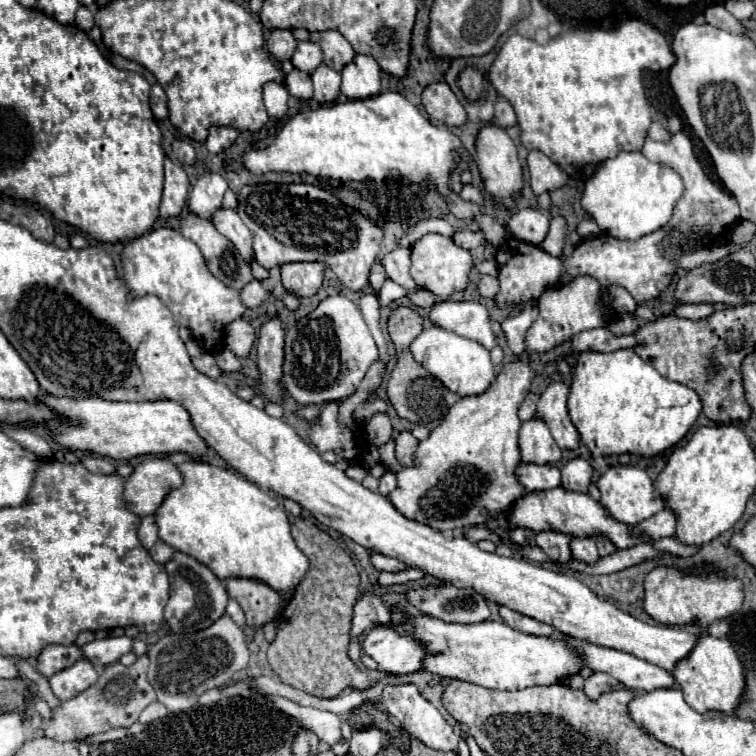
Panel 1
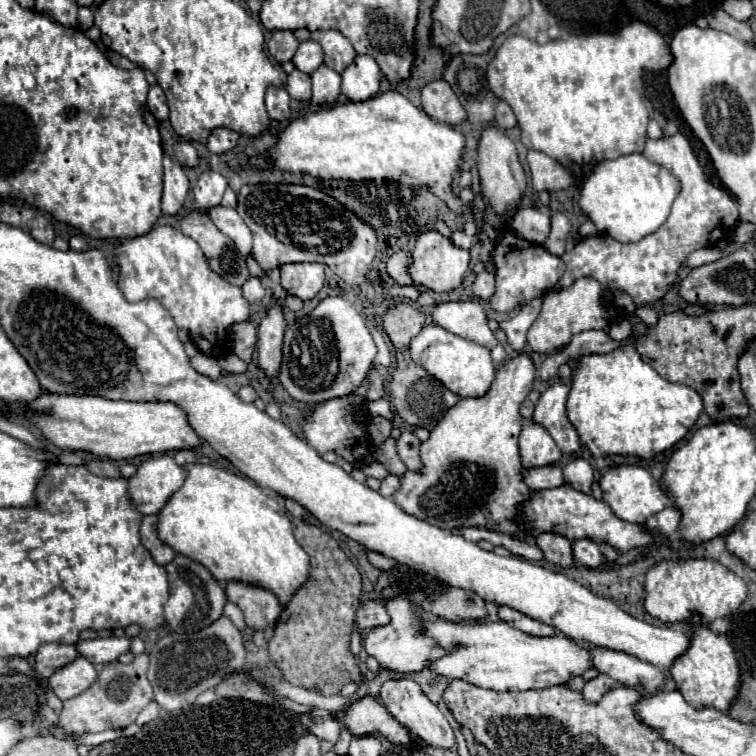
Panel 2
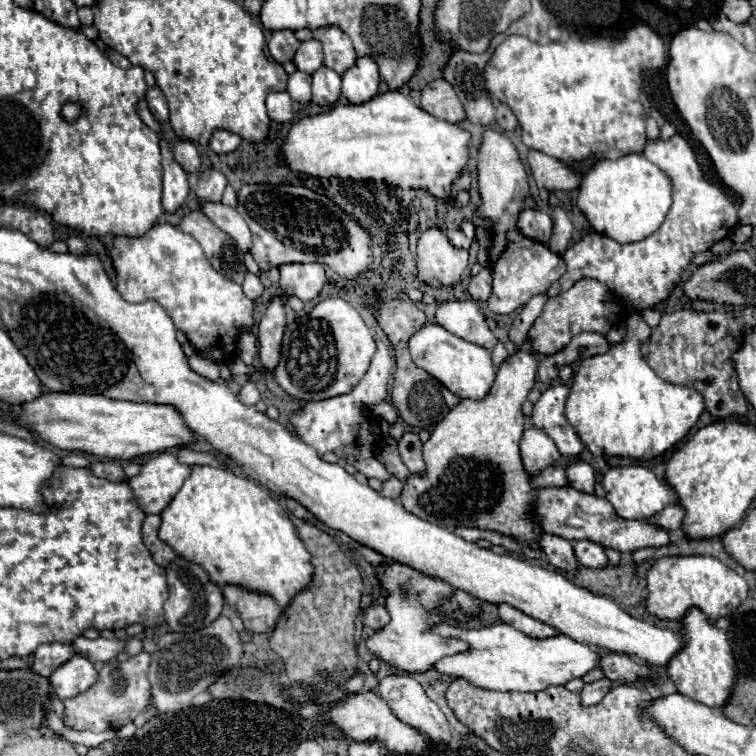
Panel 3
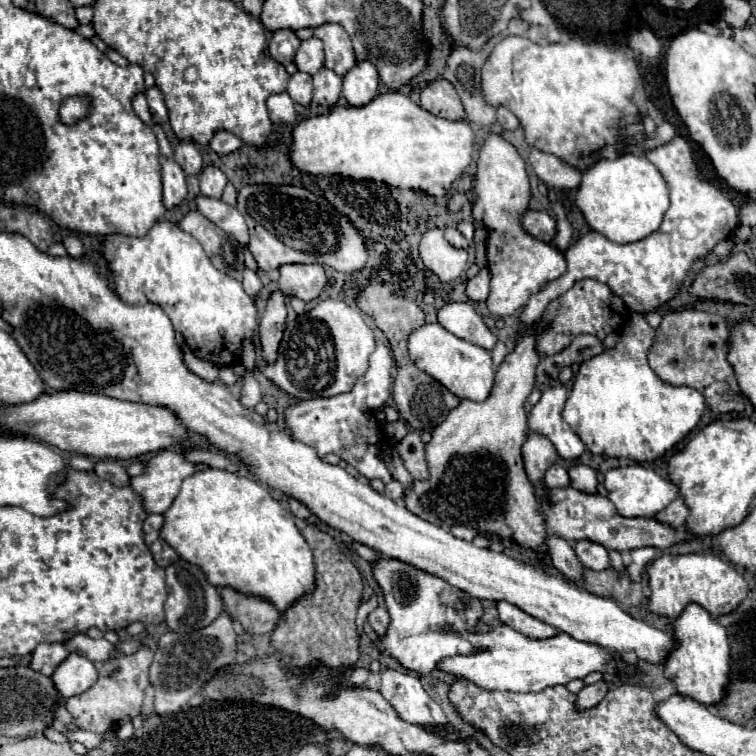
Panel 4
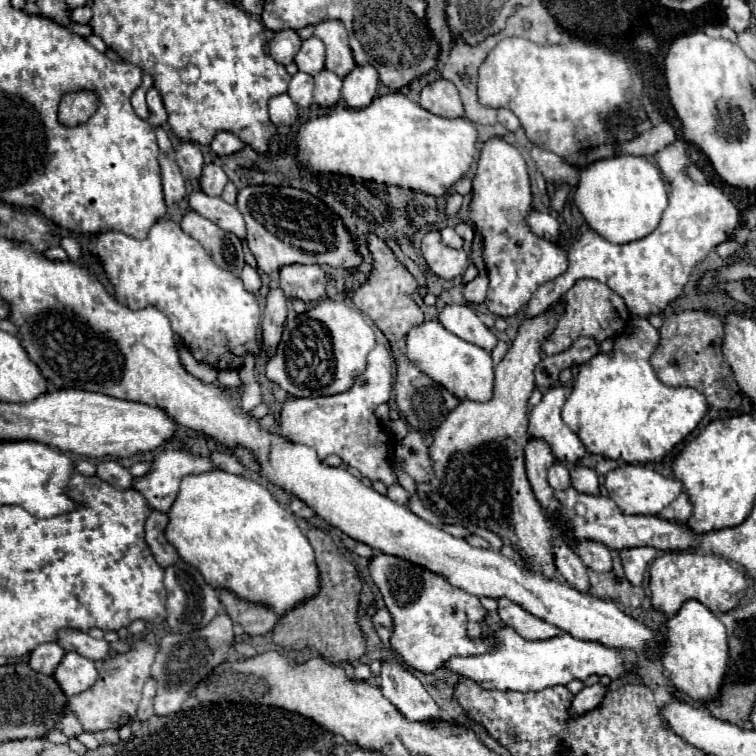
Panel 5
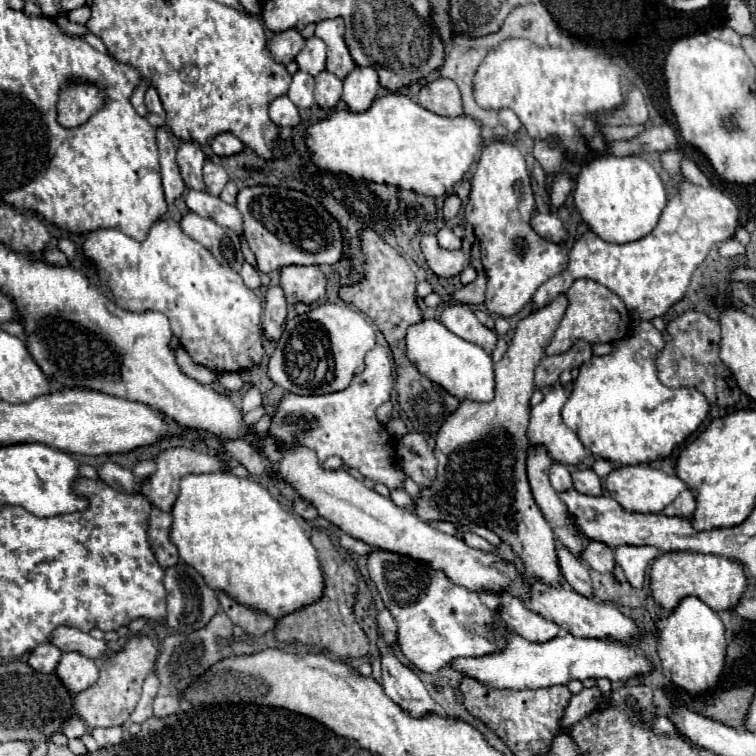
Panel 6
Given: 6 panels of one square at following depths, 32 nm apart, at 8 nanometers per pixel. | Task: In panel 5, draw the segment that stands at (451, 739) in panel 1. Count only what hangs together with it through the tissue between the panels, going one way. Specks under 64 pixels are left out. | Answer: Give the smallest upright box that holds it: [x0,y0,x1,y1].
[380,660,440,720]

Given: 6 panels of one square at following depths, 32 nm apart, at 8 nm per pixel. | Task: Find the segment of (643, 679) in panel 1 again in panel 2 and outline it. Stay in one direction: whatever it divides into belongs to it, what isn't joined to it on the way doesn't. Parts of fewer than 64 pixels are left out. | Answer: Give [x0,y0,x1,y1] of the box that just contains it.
[592,648,668,692]

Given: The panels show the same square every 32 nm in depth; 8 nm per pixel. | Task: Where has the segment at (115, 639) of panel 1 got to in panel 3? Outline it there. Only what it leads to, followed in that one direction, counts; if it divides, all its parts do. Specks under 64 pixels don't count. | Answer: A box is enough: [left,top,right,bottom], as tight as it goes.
[70,636,124,662]

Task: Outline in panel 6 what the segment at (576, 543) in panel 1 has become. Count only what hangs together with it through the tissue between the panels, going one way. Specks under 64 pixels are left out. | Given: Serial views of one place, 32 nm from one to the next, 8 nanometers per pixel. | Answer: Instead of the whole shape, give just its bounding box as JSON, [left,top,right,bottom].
[584,540,616,572]

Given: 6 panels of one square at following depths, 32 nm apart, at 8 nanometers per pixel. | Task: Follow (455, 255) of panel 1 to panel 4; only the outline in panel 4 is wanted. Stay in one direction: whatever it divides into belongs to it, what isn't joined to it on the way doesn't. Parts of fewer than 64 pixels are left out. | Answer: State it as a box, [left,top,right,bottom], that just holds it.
[420,228,468,282]

